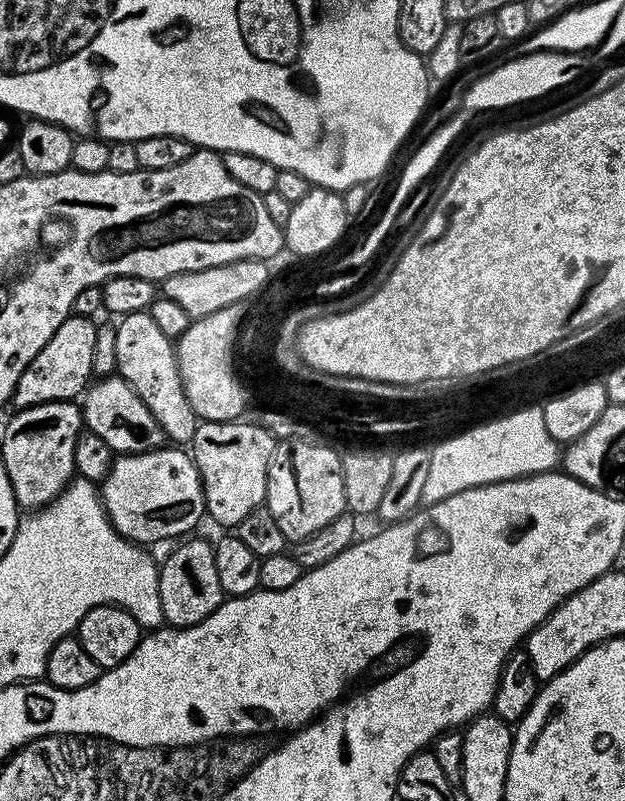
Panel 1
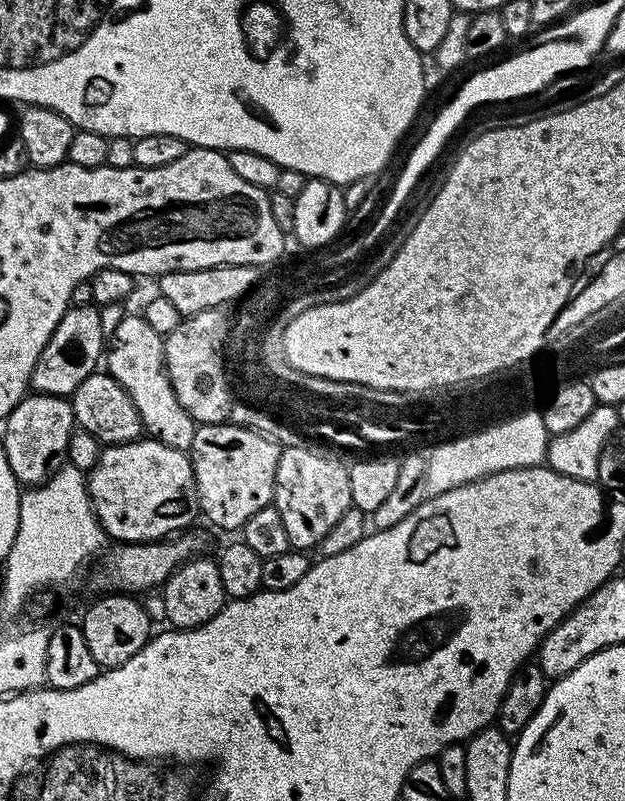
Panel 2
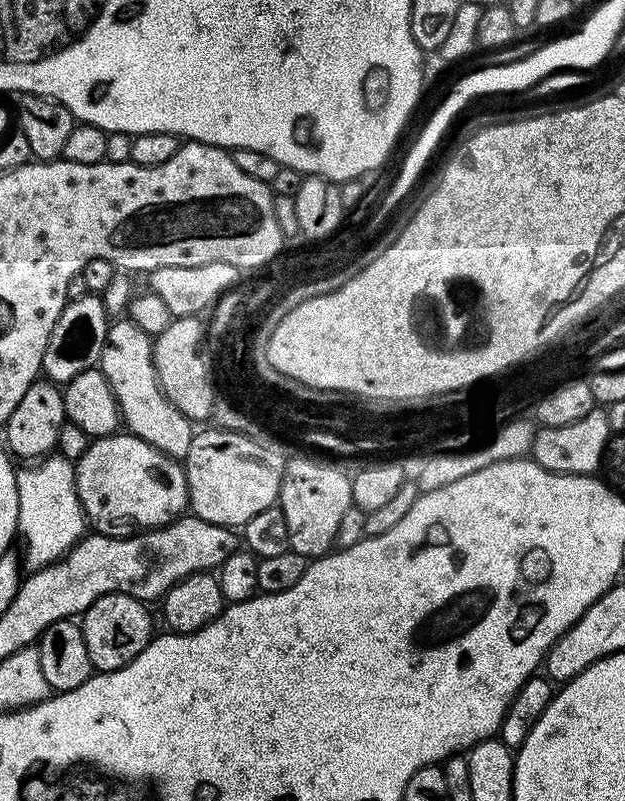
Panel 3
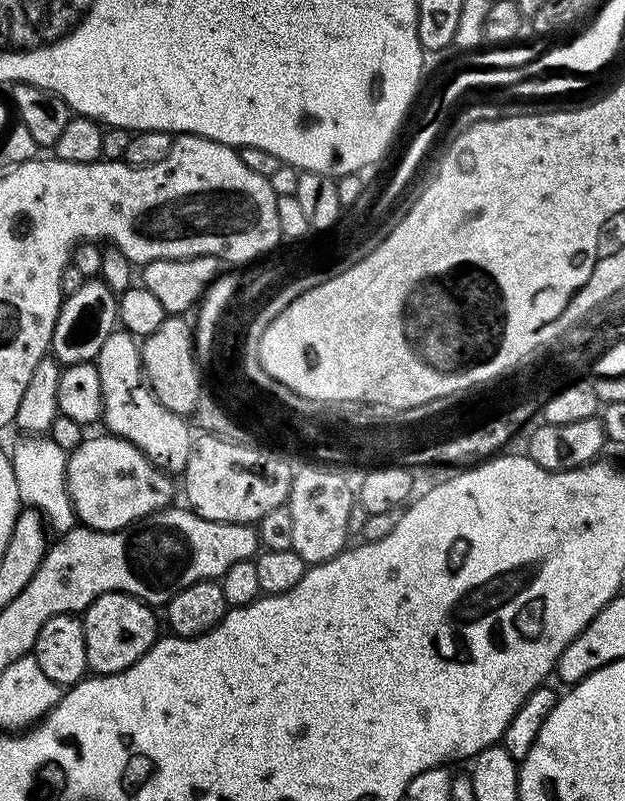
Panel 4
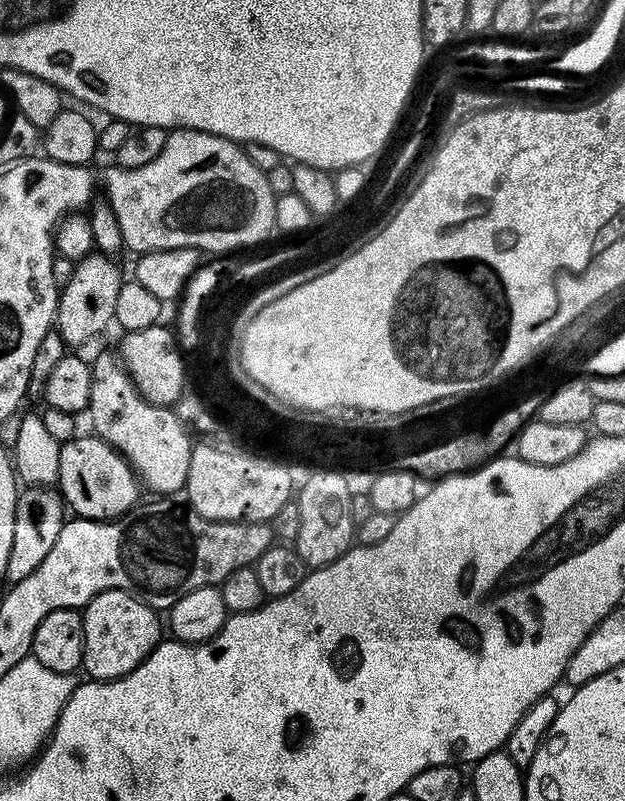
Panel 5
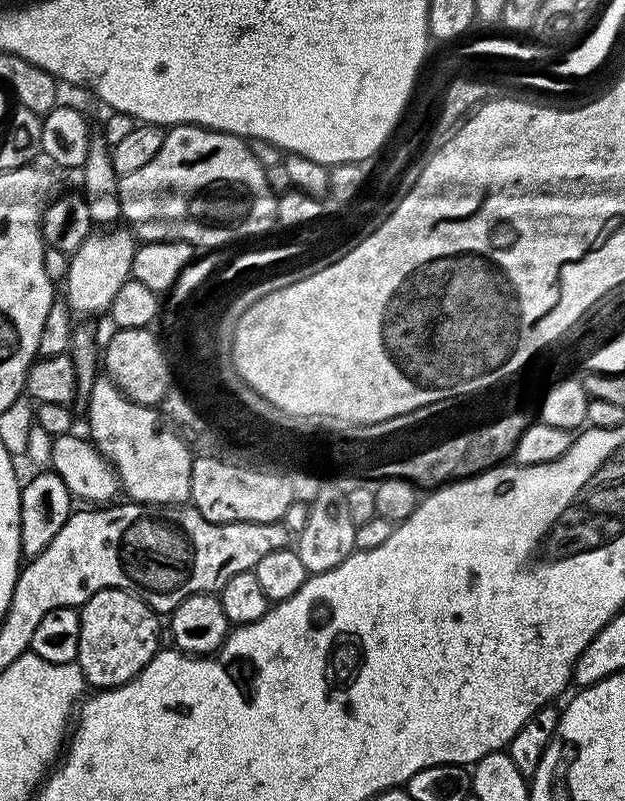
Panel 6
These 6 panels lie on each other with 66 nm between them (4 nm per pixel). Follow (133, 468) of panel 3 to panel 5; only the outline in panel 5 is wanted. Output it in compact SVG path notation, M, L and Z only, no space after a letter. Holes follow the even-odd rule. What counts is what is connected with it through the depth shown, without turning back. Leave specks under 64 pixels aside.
M94 434L87 435L77 435L60 446L56 483L58 491L65 505L81 519L116 519L137 505L138 496L142 493L139 479L128 461L115 448Z

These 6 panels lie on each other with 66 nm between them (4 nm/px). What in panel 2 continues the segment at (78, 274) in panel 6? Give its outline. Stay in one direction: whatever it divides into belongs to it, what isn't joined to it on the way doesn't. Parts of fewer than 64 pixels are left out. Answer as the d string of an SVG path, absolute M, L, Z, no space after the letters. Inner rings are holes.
M89 306L84 308L69 307L64 317L58 322L54 334L46 342L42 354L32 371L33 393L41 396L71 397L78 386L90 375L97 371L99 362L106 352L106 338L102 334L102 318L100 308Z

